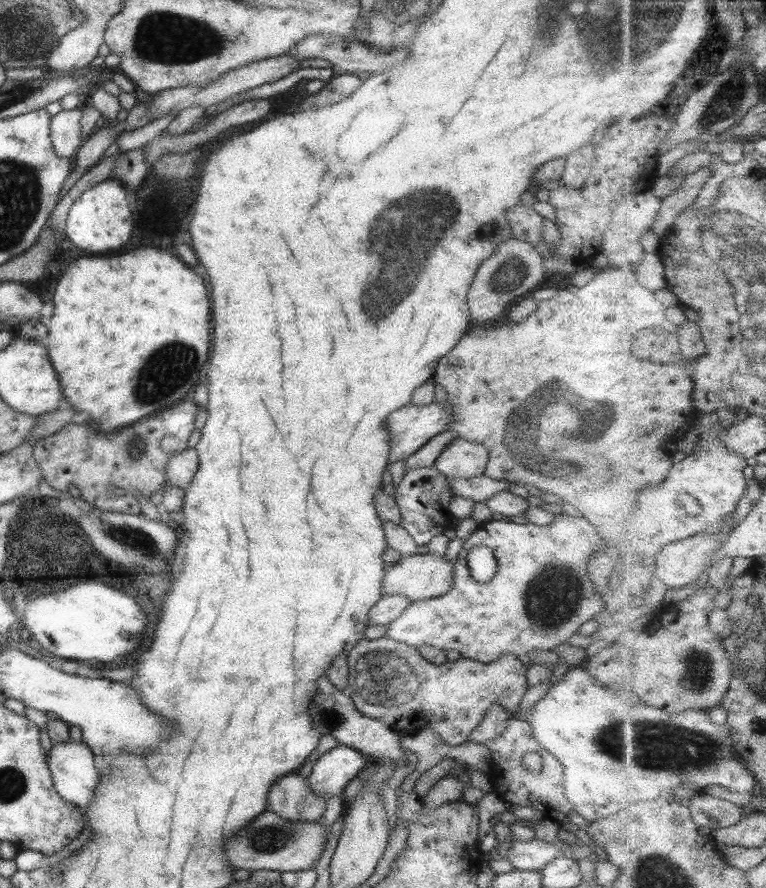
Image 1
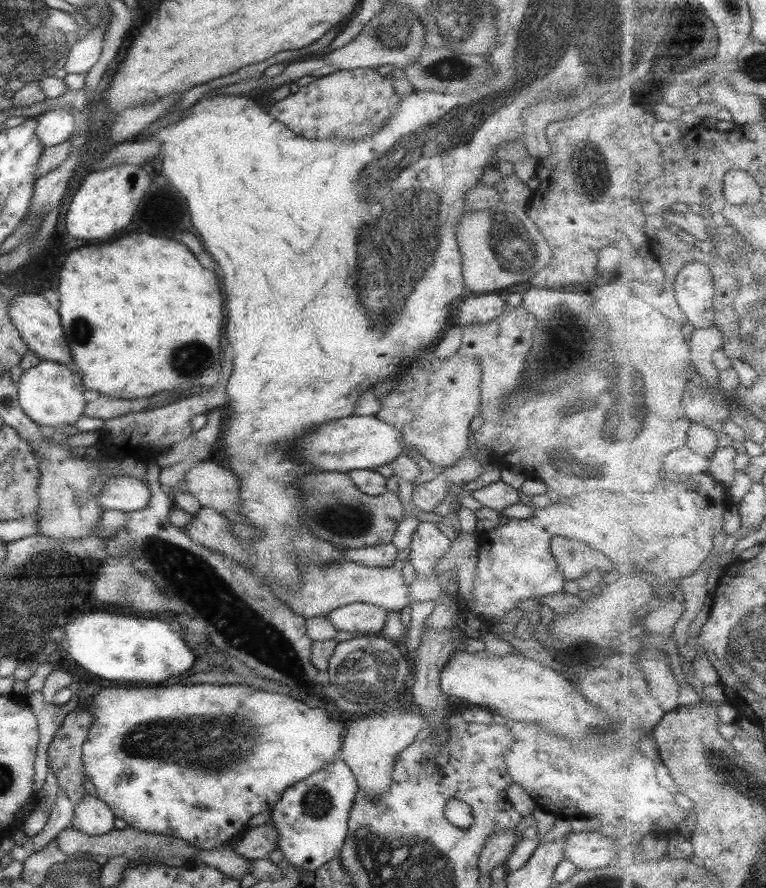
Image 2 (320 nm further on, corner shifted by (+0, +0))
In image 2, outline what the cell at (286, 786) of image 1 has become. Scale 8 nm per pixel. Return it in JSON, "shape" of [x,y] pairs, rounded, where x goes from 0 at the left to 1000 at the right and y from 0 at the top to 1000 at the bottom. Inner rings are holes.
{"shape":[[[350,927],[317,935],[317,941],[305,952],[305,961],[322,968],[349,967],[360,953],[360,935]]]}

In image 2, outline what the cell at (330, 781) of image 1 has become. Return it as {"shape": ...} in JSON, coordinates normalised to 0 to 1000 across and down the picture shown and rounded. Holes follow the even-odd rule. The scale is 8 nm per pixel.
{"shape":[[[440,851],[432,860],[427,861],[427,865],[409,869],[398,878],[377,885],[367,893],[364,901],[351,913],[351,923],[347,927],[360,935],[359,954],[362,957],[367,957],[369,966],[383,975],[390,975],[390,977],[396,977],[399,981],[410,981],[420,973],[440,967],[453,941],[452,928],[466,890],[461,870]]]}

